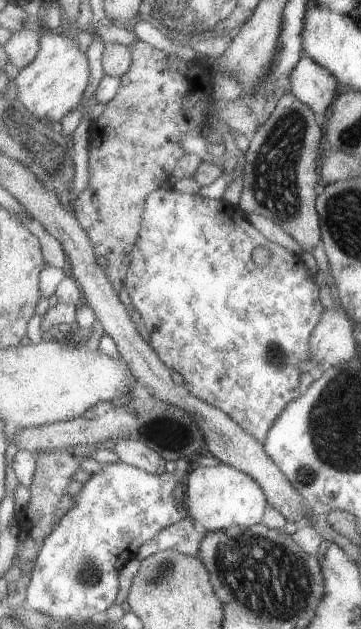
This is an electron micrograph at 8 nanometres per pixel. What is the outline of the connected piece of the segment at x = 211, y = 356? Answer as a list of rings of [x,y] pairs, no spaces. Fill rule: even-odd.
[[[166,187],[152,192],[146,202],[142,229],[135,248],[132,250],[132,264],[128,268],[125,289],[128,291],[131,303],[139,312],[141,321],[150,333],[149,342],[152,347],[171,370],[175,370],[183,376],[184,386],[187,387],[187,390],[207,404],[226,412],[249,434],[265,443],[269,431],[284,412],[284,408],[299,398],[305,390],[299,384],[301,382],[299,380],[301,378],[299,364],[310,358],[313,330],[320,324],[320,317],[323,316],[324,310],[323,302],[319,300],[319,284],[315,282],[314,277],[309,274],[300,254],[270,241],[256,226],[251,224],[239,206],[235,207],[223,198],[216,200],[198,194],[179,193]],[[260,246],[267,248],[272,255],[266,266],[258,266],[253,260],[253,250]]]

